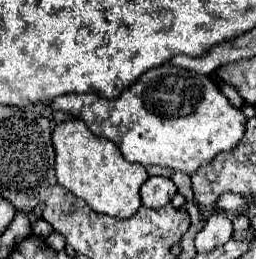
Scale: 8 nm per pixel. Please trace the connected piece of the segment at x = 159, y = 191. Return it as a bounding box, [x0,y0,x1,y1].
[141,177,175,207]

